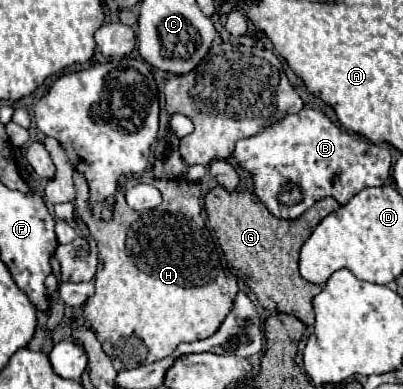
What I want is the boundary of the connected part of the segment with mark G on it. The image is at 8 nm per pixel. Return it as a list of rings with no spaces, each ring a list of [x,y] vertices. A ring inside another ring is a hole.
[[[214,187],[204,197],[204,209],[208,221],[218,237],[218,243],[224,251],[228,265],[234,269],[234,275],[254,291],[258,301],[278,313],[288,313],[298,317],[304,325],[314,325],[314,307],[312,299],[322,291],[320,285],[308,283],[298,273],[298,255],[304,241],[312,235],[314,227],[340,205],[336,199],[320,199],[312,209],[308,209],[296,221],[276,219],[252,193],[228,193],[224,187]]]

